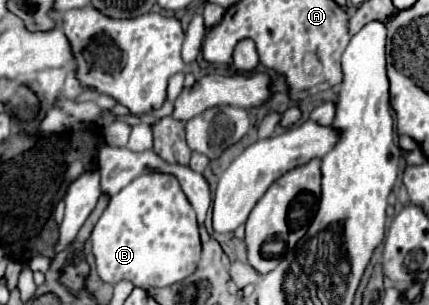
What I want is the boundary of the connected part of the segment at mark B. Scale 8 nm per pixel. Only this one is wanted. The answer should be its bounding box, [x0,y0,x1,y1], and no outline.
[93,171,201,289]

